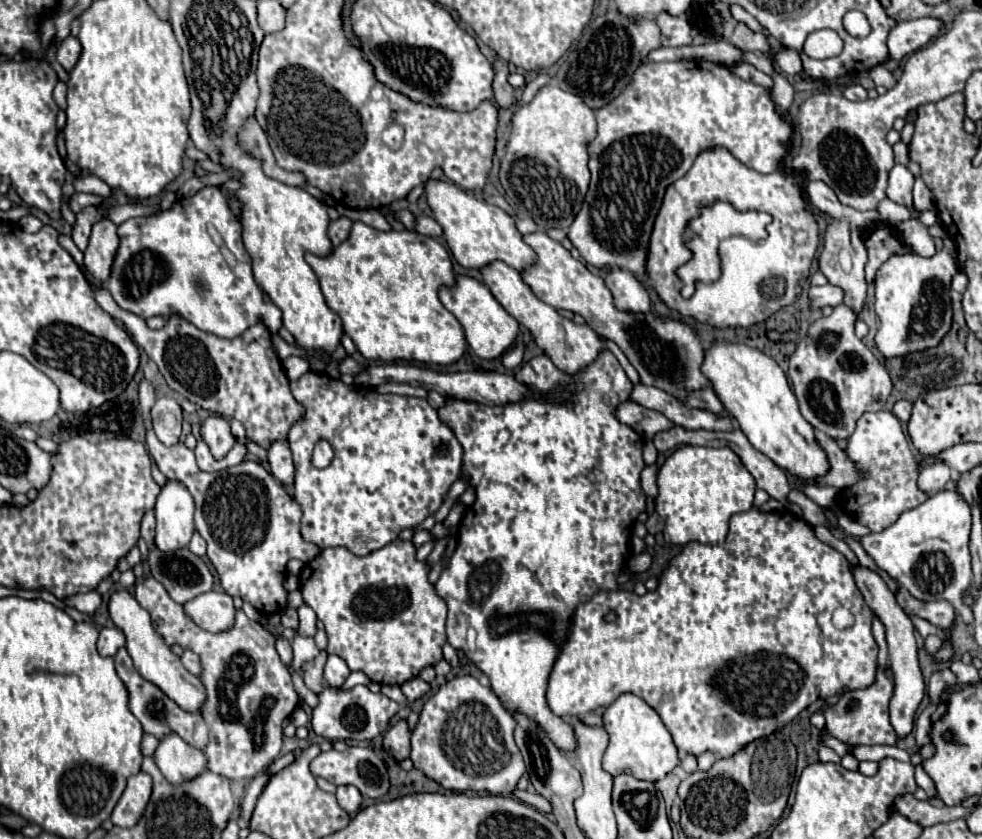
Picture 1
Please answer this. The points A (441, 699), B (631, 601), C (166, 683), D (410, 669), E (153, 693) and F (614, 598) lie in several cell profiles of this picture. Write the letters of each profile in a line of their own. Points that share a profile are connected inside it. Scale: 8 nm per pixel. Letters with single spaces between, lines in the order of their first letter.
A
B F
C
D
E

